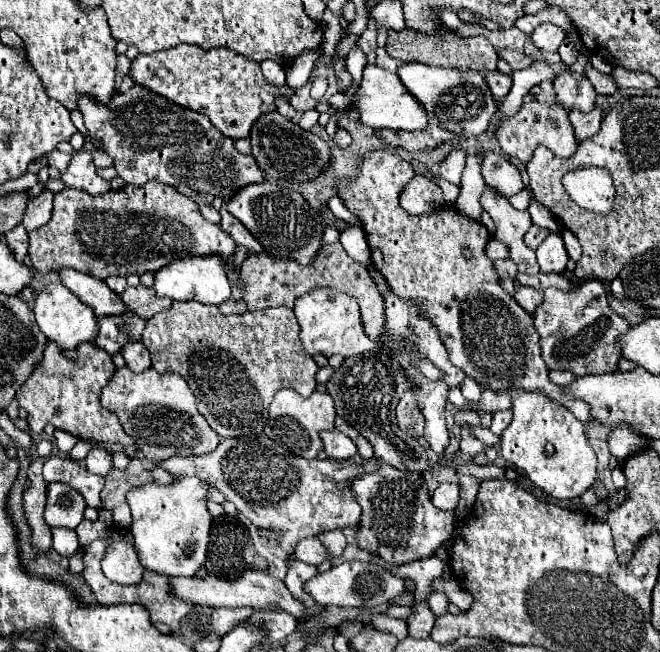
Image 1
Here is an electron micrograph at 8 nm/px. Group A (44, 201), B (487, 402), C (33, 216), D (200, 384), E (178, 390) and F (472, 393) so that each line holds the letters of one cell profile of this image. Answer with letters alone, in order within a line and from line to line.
A C
B
D
E
F

